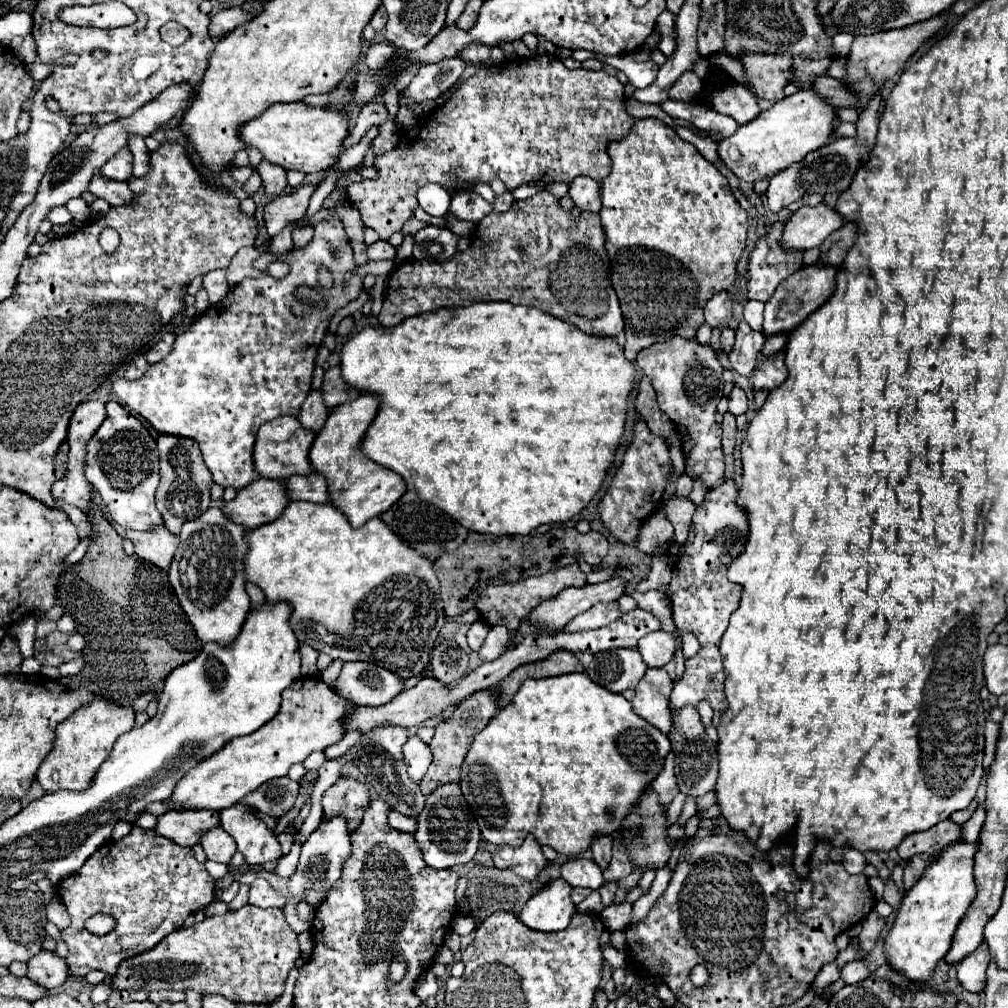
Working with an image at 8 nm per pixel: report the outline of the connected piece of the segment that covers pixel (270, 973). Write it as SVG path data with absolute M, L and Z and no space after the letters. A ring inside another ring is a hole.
M242 906L240 910L228 910L222 916L206 918L190 928L180 928L174 934L168 934L154 950L132 958L130 962L118 966L118 974L112 978L116 990L194 990L200 996L220 994L232 1002L254 1002L254 1004L272 1004L284 992L288 972L294 968L294 962L300 958L300 944L296 932L288 926L286 916L280 908L256 908Z

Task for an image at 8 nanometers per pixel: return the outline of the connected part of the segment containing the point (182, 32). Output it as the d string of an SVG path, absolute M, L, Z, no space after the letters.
M170 21L162 26L160 35L165 42L172 46L179 46L190 37L189 31L175 21Z

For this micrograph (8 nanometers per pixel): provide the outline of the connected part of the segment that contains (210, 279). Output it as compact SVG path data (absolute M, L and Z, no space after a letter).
M216 269L204 275L203 288L206 289L211 305L217 304L226 296L230 287L226 280L227 269Z

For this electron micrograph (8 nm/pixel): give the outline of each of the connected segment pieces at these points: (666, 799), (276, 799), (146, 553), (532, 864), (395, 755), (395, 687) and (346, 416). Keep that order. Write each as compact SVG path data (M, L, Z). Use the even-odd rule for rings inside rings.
M674 752L668 754L666 758L666 766L662 770L662 774L658 774L658 778L654 780L654 792L658 794L658 800L662 804L662 808L666 810L668 804L674 800L674 796L678 794L678 786L674 782Z
M282 776L264 782L258 790L250 792L246 798L238 802L254 806L256 810L266 812L272 818L282 818L282 814L290 812L290 808L294 806L296 796L298 796L298 782L290 780L288 776Z
M158 528L152 532L136 532L136 530L124 530L124 536L134 542L136 554L140 560L150 562L158 566L160 570L168 570L170 562L176 554L180 538L170 534L166 528Z
M528 836L524 846L518 848L494 844L486 844L486 848L490 850L498 868L508 868L526 880L536 880L536 876L548 866L548 858L542 854L542 846L534 836Z
M384 724L384 726L376 726L368 732L362 734L360 742L354 744L344 756L340 758L334 758L334 760L326 760L322 764L322 768L318 770L318 780L316 780L316 786L314 786L314 792L312 792L312 810L308 814L308 818L304 820L302 828L298 830L298 836L300 836L300 842L304 842L308 838L310 832L314 832L322 820L322 804L318 802L318 796L324 794L326 788L330 788L340 776L342 776L342 766L346 762L352 762L360 768L360 772L366 776L368 784L372 786L372 792L390 802L390 806L406 816L418 816L422 812L422 806L424 806L424 794L420 792L418 786L414 786L414 782L410 782L410 776L406 774L406 762L402 758L402 746L406 744L408 740L408 730L404 726L392 726L392 724Z
M344 662L336 690L358 706L382 706L402 690L402 678L370 662Z
M360 394L356 400L336 406L330 412L324 428L316 436L312 450L310 450L310 462L312 462L314 470L324 474L328 480L332 504L348 516L348 520L354 528L364 526L370 518L376 518L382 512L386 512L406 492L406 482L400 474L396 474L384 466L378 466L360 448L368 426L376 418L378 404L380 402L374 394L370 394L370 396Z

